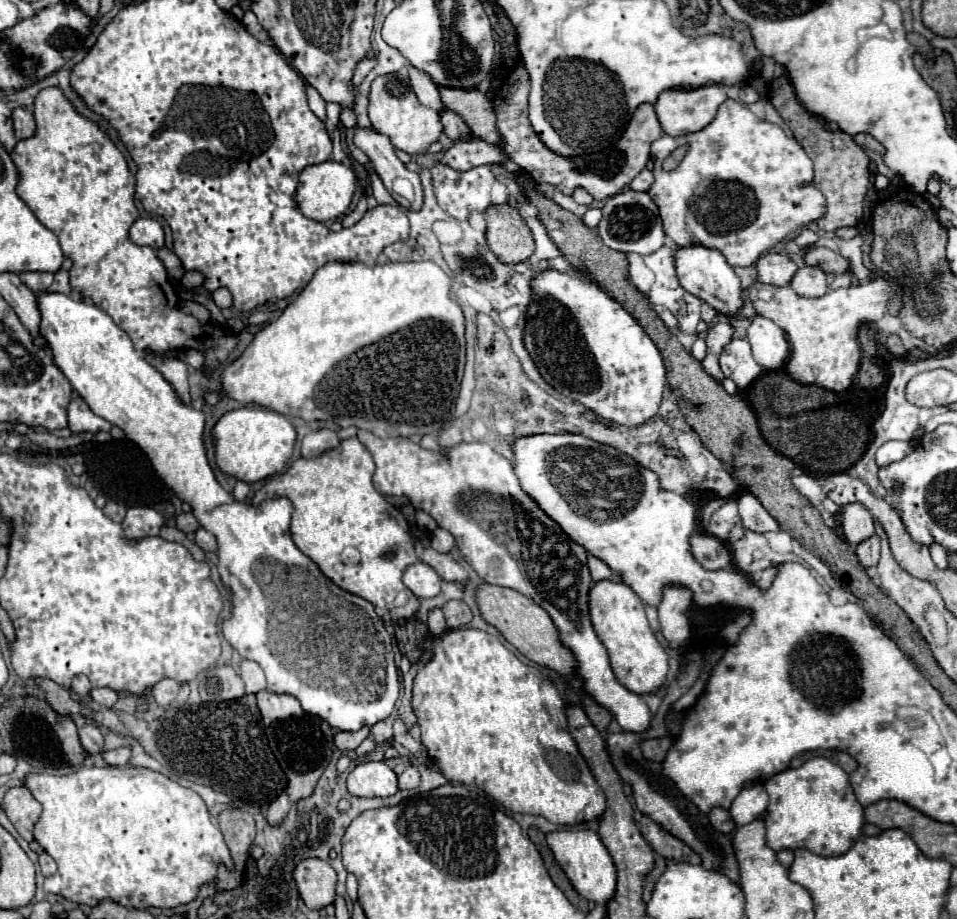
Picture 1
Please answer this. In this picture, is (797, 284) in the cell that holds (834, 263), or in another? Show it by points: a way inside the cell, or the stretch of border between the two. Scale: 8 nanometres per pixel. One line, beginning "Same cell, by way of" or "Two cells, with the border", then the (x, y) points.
Two cells, with the border (806, 265), (820, 267), (820, 269), (822, 269), (822, 271), (825, 271), (829, 276)

